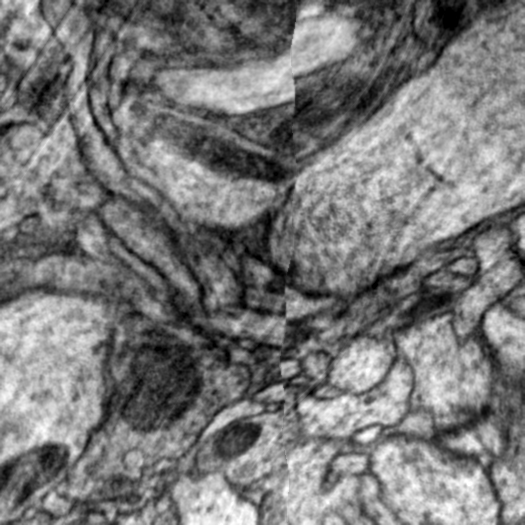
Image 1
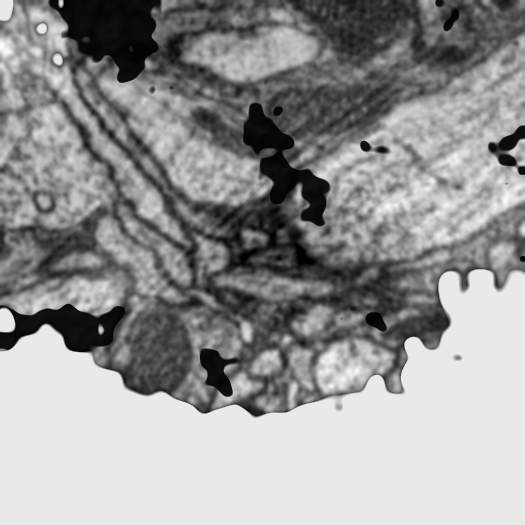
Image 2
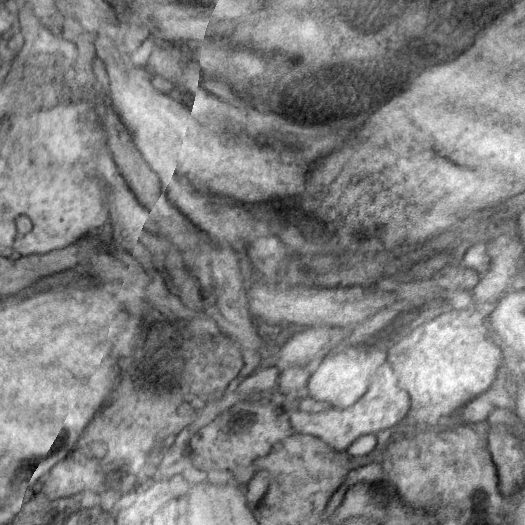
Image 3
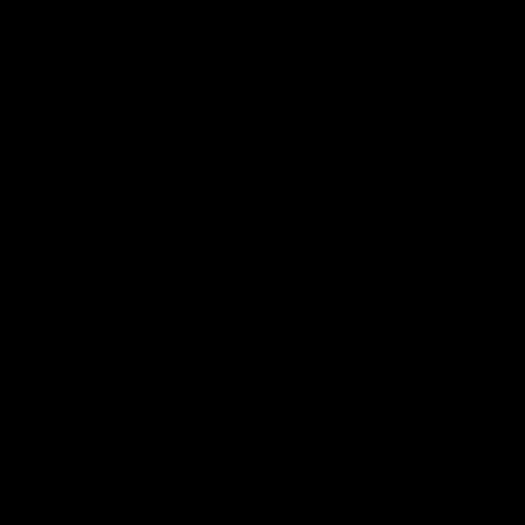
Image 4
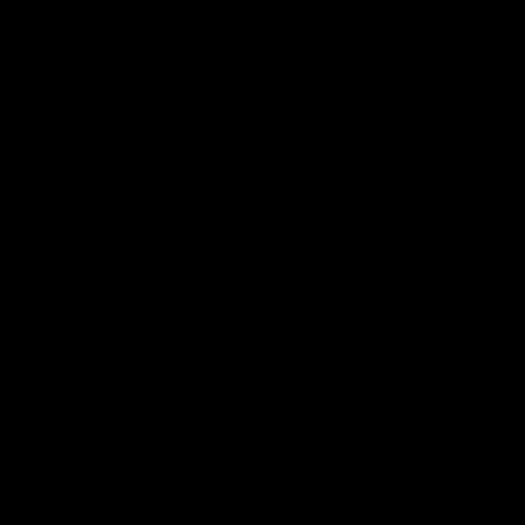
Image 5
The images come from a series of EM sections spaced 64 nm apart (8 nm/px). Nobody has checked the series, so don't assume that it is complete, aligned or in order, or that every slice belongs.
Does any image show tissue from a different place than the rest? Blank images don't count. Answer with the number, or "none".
none

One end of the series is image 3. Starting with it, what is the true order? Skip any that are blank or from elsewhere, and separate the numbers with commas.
3, 2, 1

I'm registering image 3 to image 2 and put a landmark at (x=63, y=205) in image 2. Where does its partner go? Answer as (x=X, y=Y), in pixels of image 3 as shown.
(x=42, y=227)

